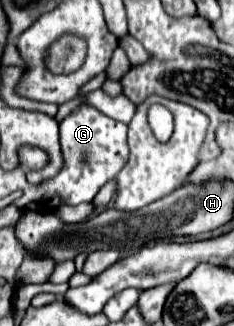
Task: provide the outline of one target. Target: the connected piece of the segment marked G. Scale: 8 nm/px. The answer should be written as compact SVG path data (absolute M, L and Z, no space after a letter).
M83 103L73 113L69 113L61 121L61 153L63 153L63 167L61 171L37 185L25 183L23 197L17 199L17 205L23 211L41 211L53 213L61 205L81 205L89 203L105 181L113 179L115 173L125 165L129 149L127 149L127 125L121 121L113 121L93 105Z

